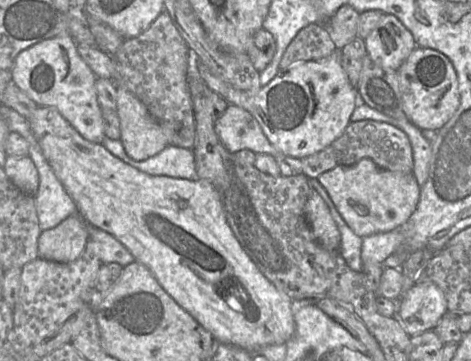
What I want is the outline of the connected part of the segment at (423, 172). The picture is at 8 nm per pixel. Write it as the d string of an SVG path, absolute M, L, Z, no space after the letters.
M408 119L397 126L407 135L412 148L413 168L412 174L421 188L426 182L431 157L431 143L422 135L422 130L412 124Z

